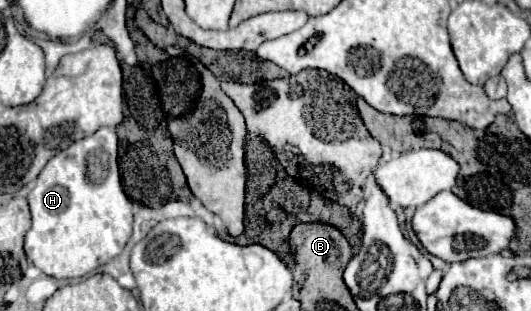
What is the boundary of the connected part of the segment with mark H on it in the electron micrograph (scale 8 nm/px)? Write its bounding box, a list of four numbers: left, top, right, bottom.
[24,127,132,279]

